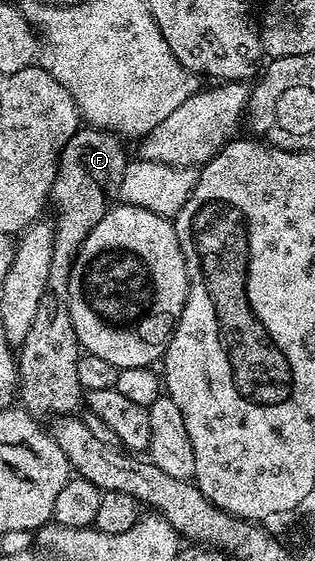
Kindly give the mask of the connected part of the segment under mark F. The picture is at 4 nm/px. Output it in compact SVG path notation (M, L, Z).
M82 126L69 139L59 160L58 173L50 191L52 208L54 204L58 211L58 220L54 224L52 270L48 270L48 286L44 298L40 298L32 330L28 330L17 357L21 403L39 422L46 416L75 413L81 396L82 399L84 396L77 366L82 347L76 338L70 313L70 275L84 238L88 238L92 226L96 226L118 200L118 187L128 163L126 148L122 144L125 144L123 137L116 132Z

